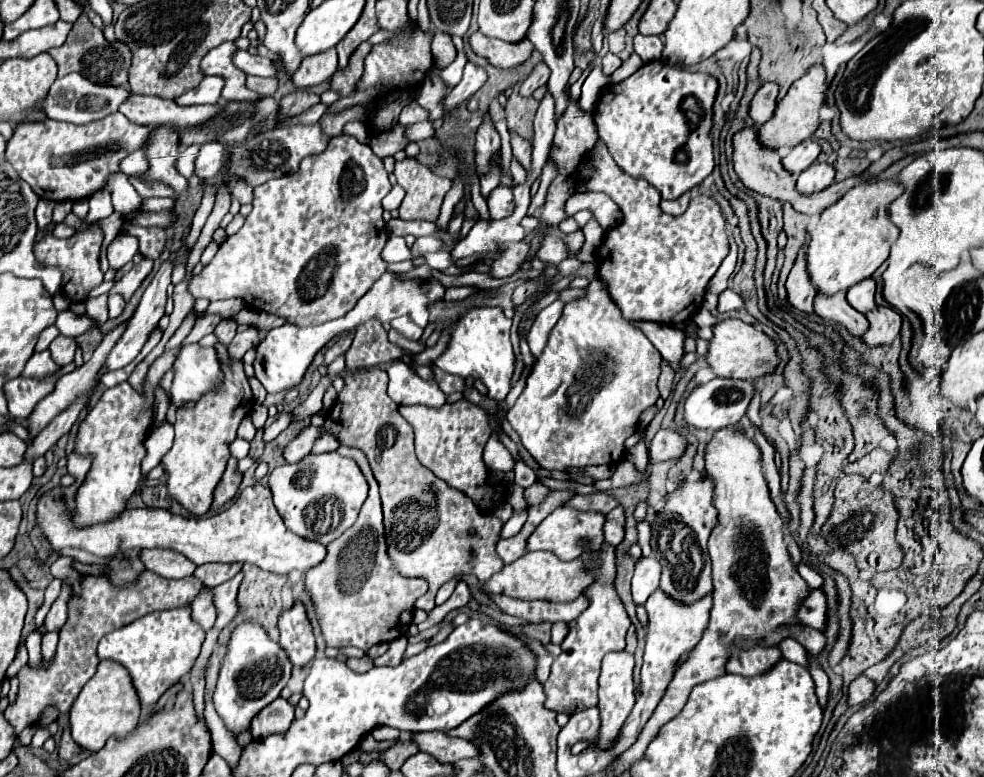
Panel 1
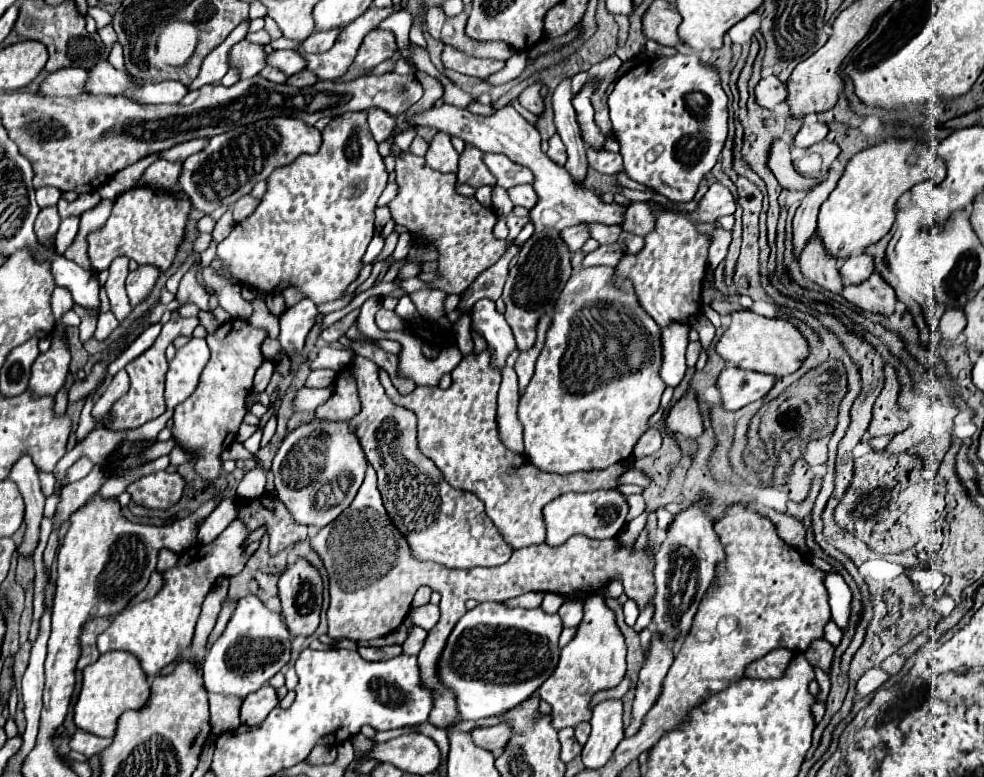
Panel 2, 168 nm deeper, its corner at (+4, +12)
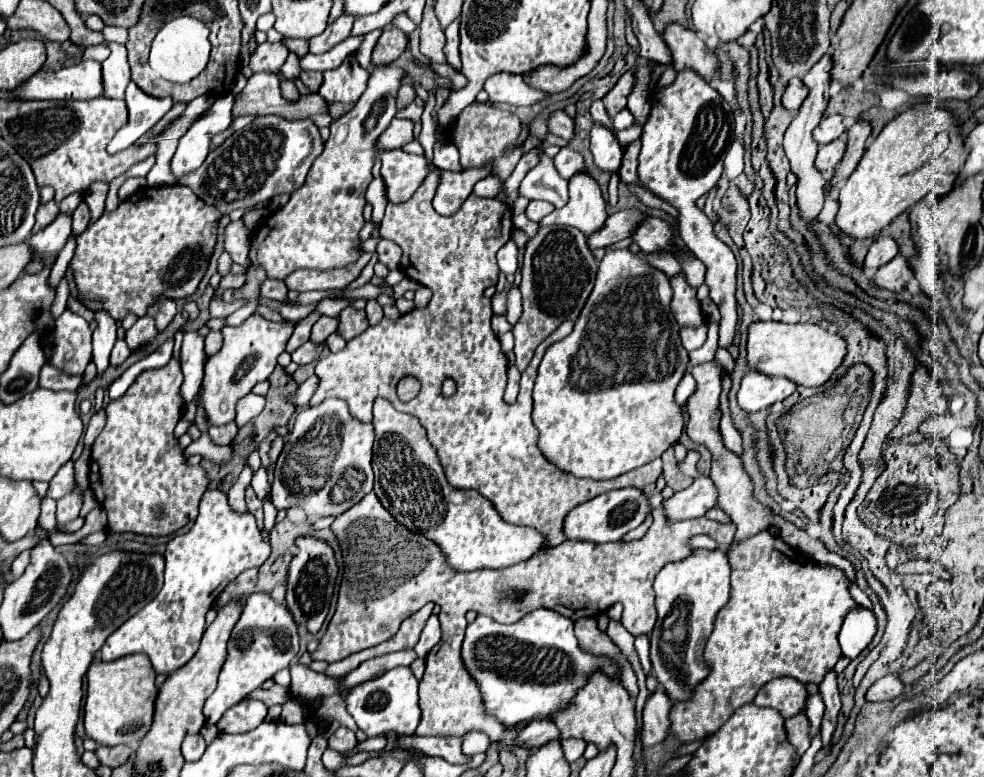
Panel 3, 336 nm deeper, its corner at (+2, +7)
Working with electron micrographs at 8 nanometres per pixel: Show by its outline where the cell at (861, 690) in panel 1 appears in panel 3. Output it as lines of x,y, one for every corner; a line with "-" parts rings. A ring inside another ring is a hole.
884,676
876,684
870,686
866,700
868,702
880,702
880,700
894,700
896,696
904,694
904,684
900,682
898,676

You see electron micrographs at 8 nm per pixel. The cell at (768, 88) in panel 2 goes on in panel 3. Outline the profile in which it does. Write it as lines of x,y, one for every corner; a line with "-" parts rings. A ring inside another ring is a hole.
792,78
788,82
788,86
786,86
784,96
782,96
782,104
784,104
786,110
798,112
798,108
802,106
802,102
804,102
806,96
808,96
808,88
804,86
802,78

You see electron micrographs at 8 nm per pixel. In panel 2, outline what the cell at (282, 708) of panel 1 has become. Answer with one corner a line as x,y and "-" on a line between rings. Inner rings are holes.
270,685
258,689
256,693
250,693
240,709
242,725
260,725
276,705
278,705
278,695
276,689

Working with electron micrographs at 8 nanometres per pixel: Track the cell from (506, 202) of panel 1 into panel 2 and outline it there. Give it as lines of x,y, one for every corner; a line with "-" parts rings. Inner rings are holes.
516,185
516,187
510,187
508,189
508,197
510,197
510,201
514,203
514,205
522,205
522,207
526,207
526,209
530,209
530,207
534,207
534,203
536,203
536,195
534,195
534,189
532,189
532,185

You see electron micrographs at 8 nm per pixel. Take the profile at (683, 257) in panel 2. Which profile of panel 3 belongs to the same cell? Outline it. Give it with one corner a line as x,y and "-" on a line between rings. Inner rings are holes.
684,276
670,278
674,300
672,300
672,314
676,316
680,326
700,326
704,324
700,302
696,300
696,290
686,284

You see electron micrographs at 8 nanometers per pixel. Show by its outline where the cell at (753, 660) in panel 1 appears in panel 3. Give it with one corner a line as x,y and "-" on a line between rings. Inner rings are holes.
776,678
776,680
770,680
770,684
766,684
758,692
754,704
774,708
780,712
780,716
784,716
788,720
804,710
806,696
808,696
808,692
806,692
804,684
800,684
798,680

